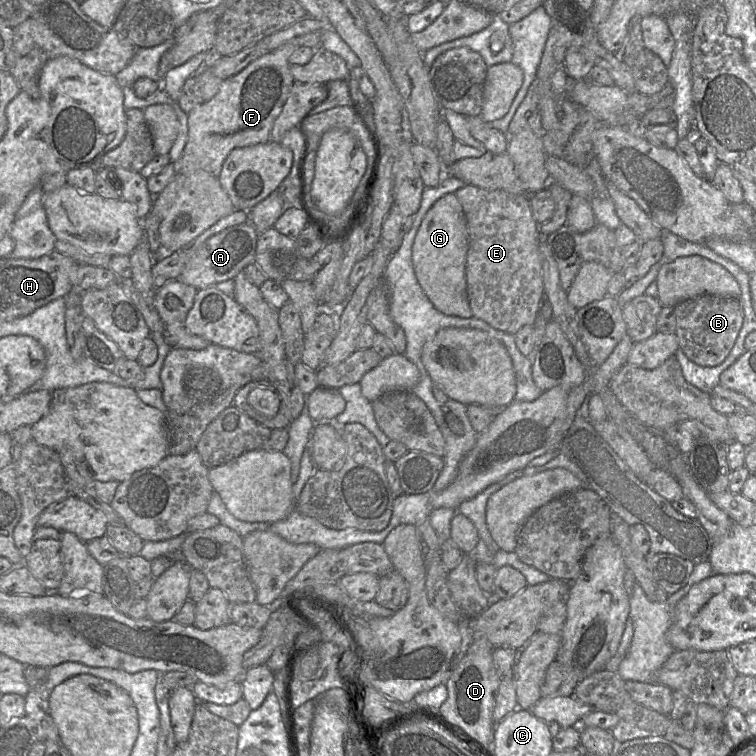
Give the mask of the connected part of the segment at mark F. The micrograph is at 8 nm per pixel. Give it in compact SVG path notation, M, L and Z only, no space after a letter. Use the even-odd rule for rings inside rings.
M319 33L296 36L280 47L263 54L238 74L224 79L217 94L188 113L188 140L181 157L174 163L175 175L163 191L154 196L151 214L164 219L186 177L197 170L219 175L222 165L236 148L266 143L276 118L281 113L294 79L289 57L299 47L317 49Z

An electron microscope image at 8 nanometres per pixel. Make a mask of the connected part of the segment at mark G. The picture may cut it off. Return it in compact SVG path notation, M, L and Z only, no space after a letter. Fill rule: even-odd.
M455 193L438 199L426 213L412 246L412 264L424 293L443 314L473 317L467 296L466 258L468 229L463 208Z

